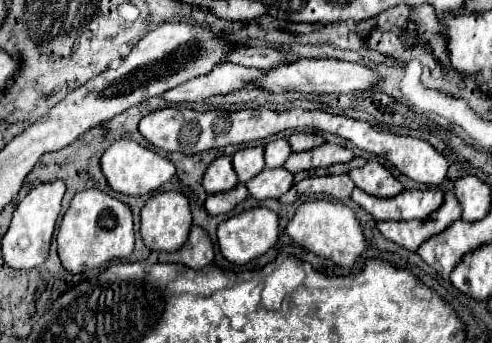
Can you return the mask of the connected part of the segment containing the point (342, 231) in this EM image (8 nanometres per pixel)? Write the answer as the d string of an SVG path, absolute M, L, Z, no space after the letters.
M313 200L301 204L285 228L285 234L289 234L297 244L315 252L317 256L329 258L345 268L353 268L361 254L367 250L367 240L363 236L363 228L355 210L331 200Z

